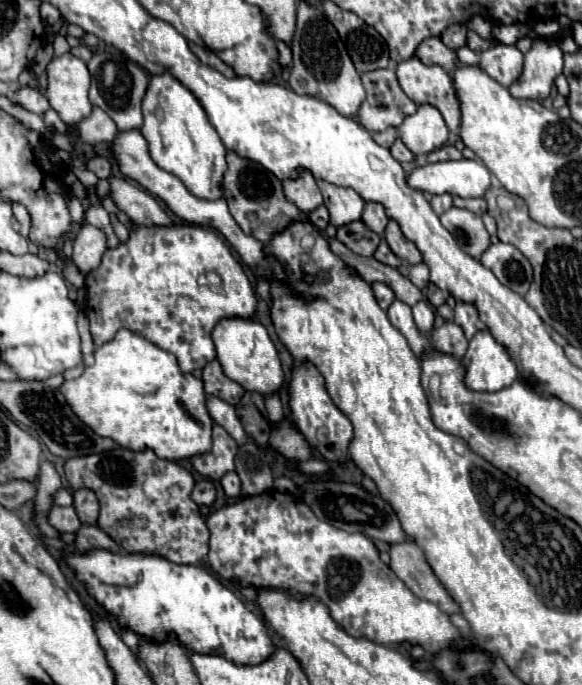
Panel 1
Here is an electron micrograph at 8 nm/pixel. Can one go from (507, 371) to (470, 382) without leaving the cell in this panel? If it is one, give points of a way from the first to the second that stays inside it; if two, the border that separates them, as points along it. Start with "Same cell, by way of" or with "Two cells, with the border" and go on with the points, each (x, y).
Same cell, by way of (504, 376), (477, 364)

